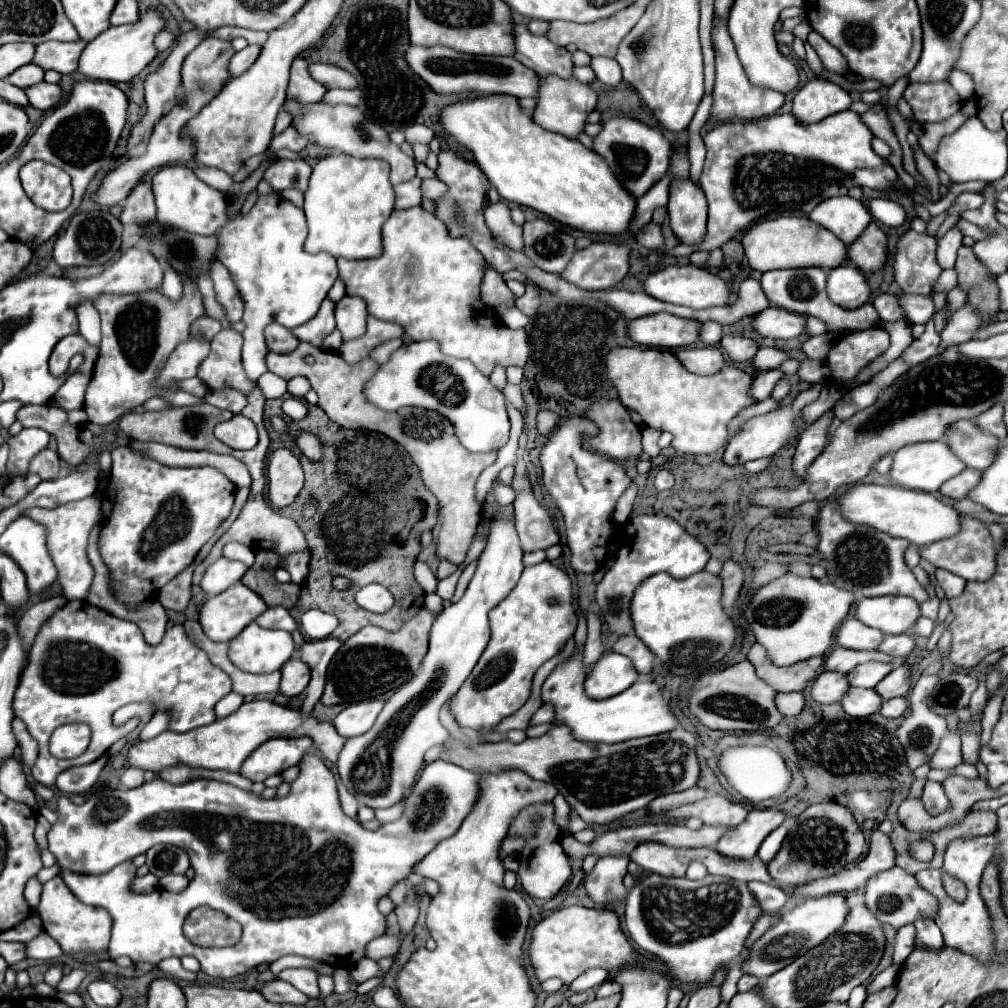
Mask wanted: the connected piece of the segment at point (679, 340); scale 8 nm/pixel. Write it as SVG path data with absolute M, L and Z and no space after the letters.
M651 314L629 322L629 336L633 342L671 350L695 344L699 340L699 330L701 322L673 314Z

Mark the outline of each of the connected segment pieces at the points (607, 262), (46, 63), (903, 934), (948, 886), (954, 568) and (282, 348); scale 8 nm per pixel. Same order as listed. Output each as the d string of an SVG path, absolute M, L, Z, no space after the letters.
M595 242L585 250L577 250L573 254L573 260L567 264L565 272L561 272L563 280L569 280L571 284L577 284L577 288L585 290L607 290L623 280L623 276L629 270L629 248L621 246L617 242Z
M85 40L75 42L43 42L37 46L35 64L45 70L57 70L61 74L71 74L79 66L79 56L85 48Z
M913 924L903 926L903 928L897 932L897 938L895 938L893 964L899 964L899 966L905 964L907 956L913 952L913 942L915 942L915 926L913 926Z
M946 873L943 874L942 880L944 888L947 894L951 896L951 898L956 900L957 902L962 902L965 900L967 895L967 889L963 882Z
M963 516L963 528L961 532L951 538L951 540L941 540L941 542L935 542L931 546L921 546L919 548L919 554L921 558L933 562L937 568L945 568L965 580L977 580L977 582L985 582L993 576L995 572L995 556L997 556L997 544L993 542L991 534L989 534L989 528L975 520L975 518L969 518L969 516Z
M269 324L265 328L267 346L273 352L293 352L299 346L299 340L293 336L293 332L281 324Z

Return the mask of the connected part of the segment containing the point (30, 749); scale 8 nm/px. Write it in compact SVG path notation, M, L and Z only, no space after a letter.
M17 718L13 720L13 734L15 734L17 742L19 742L23 764L33 766L35 758L37 758L37 740L31 738L31 734L25 728L25 724L21 720L17 720Z

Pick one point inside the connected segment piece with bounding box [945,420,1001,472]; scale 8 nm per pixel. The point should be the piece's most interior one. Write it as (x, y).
(970, 444)

